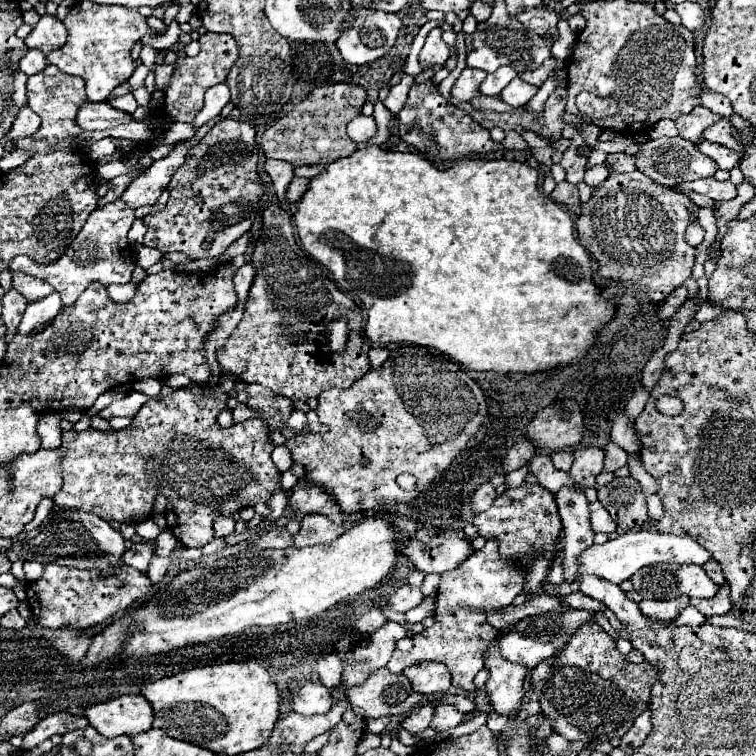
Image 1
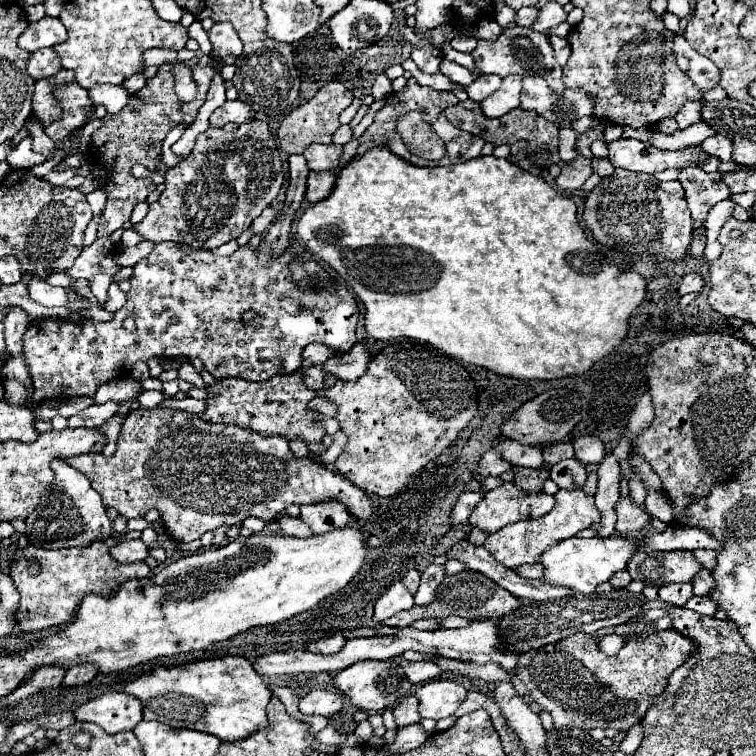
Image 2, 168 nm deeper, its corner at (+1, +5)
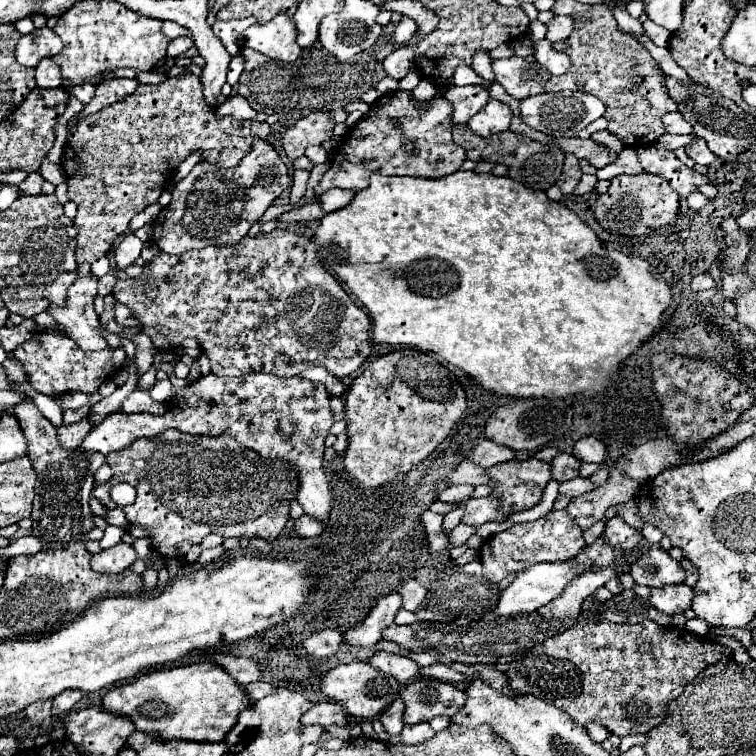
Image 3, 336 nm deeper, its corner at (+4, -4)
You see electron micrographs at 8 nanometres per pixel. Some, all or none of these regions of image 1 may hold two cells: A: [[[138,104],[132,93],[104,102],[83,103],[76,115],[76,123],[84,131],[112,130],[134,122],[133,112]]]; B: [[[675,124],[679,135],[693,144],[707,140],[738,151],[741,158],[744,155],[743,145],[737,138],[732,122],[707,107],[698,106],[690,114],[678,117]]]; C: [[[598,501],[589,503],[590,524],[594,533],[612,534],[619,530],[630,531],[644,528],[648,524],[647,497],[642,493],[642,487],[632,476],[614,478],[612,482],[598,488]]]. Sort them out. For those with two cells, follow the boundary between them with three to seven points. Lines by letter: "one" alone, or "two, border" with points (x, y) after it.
A: two, border (107, 102), (115, 108), (131, 114)
B: two, border (723, 117), (703, 132), (703, 139)
C: two, border (599, 501), (615, 521), (618, 529)

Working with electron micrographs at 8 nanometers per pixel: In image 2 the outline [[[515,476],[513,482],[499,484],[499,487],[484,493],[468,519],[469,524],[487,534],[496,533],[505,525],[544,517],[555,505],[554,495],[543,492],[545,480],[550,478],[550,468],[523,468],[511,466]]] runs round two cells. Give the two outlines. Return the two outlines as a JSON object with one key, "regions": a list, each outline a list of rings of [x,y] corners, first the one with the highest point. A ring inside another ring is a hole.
{"regions":[[[[511,466],[515,476],[512,483],[519,486],[521,494],[542,493],[545,480],[550,478],[550,468],[523,468]]],[[[507,482],[499,484],[499,487],[484,493],[483,497],[468,519],[469,524],[478,527],[487,534],[496,533],[498,529],[504,528],[505,525],[537,519],[544,517],[555,505],[554,495],[542,493],[521,494],[521,489],[515,483]]]]}

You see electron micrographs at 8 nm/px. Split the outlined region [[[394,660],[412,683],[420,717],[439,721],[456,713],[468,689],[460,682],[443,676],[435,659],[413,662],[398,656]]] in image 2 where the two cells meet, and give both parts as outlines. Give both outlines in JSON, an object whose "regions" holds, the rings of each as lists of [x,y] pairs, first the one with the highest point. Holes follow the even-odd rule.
{"regions":[[[[398,656],[394,660],[403,669],[413,688],[428,683],[432,679],[443,677],[442,670],[433,658],[427,661],[413,662],[404,659],[402,656]]],[[[447,676],[416,686],[413,694],[418,700],[420,717],[439,721],[454,715],[467,695],[468,689]]]]}

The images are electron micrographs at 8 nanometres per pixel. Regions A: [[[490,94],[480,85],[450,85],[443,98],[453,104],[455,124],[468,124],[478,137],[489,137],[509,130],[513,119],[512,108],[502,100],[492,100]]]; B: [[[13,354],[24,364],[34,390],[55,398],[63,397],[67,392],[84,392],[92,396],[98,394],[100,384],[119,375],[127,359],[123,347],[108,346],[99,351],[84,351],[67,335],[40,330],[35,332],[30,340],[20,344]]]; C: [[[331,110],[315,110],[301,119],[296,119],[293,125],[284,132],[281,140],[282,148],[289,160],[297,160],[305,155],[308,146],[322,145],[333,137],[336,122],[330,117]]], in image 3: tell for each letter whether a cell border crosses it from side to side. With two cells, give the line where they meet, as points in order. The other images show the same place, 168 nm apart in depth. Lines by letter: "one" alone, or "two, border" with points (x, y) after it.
A: two, border (490, 98), (478, 111), (467, 123)
B: one
C: one

